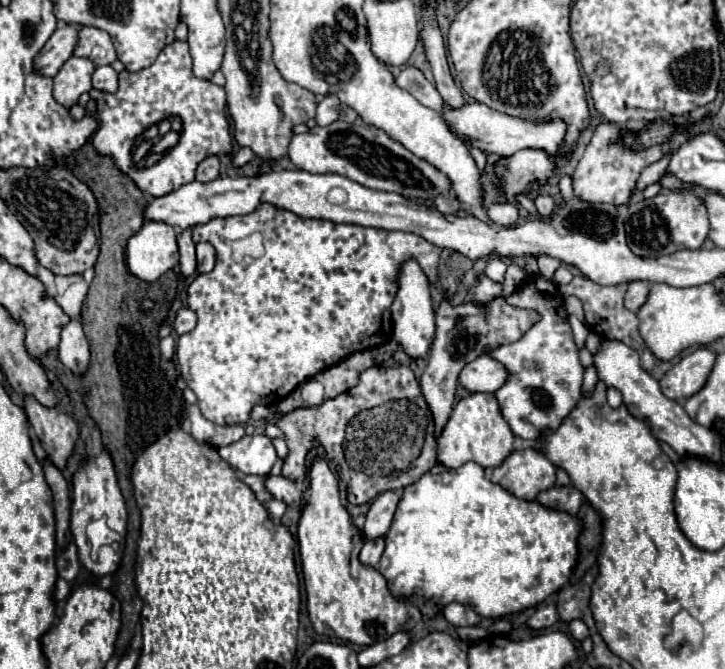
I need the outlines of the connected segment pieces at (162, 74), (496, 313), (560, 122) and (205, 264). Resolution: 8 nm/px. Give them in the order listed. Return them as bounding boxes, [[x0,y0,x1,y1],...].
[[90,41,232,197],[420,297,538,435],[444,103,572,165],[196,243,216,273]]

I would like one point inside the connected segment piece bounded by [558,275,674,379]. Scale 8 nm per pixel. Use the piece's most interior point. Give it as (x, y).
(606, 315)

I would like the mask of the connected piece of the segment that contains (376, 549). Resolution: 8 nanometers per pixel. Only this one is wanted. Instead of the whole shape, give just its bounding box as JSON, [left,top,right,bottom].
[360,537,384,567]

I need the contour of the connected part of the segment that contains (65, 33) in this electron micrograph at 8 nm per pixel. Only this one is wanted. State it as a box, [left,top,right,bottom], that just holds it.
[34,25,78,77]

